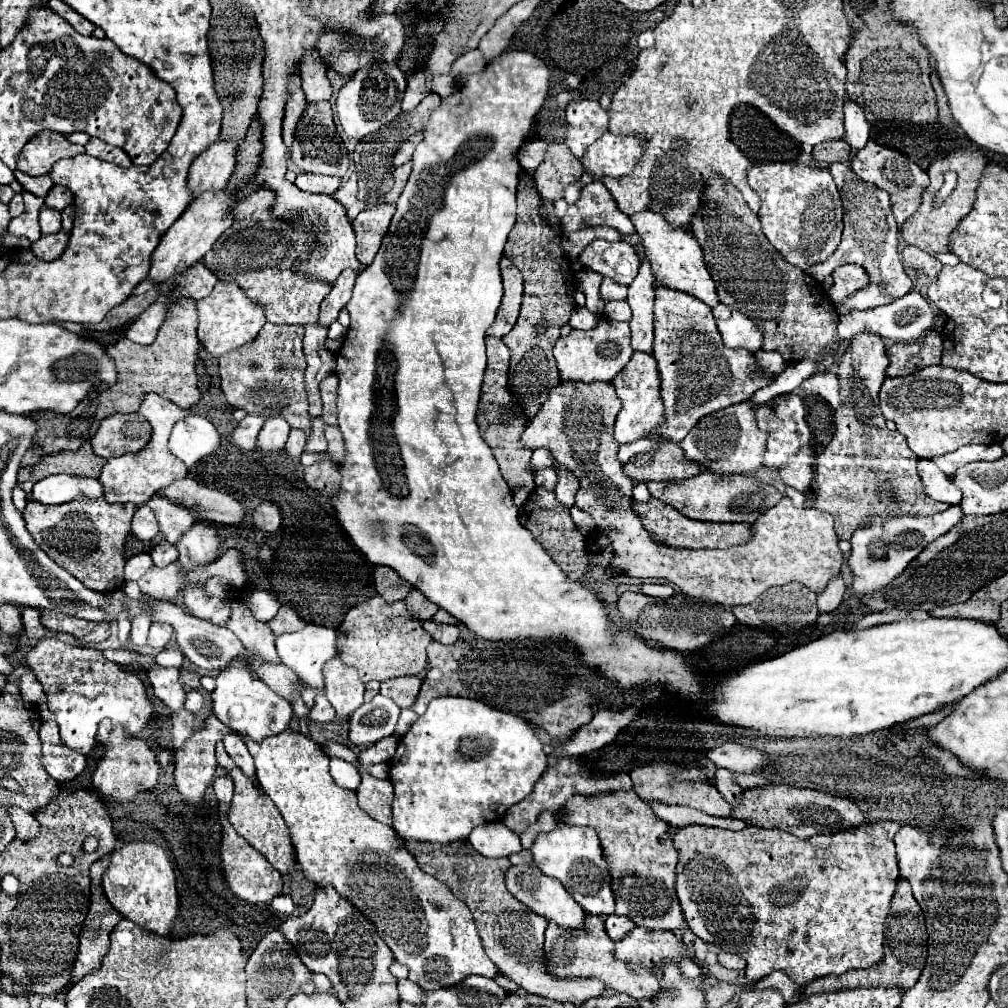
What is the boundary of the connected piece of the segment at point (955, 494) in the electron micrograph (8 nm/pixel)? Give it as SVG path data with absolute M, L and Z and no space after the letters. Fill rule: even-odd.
M930 459L918 461L918 475L922 479L922 487L928 497L944 503L960 503L962 491L958 491L956 485L938 469L938 465Z

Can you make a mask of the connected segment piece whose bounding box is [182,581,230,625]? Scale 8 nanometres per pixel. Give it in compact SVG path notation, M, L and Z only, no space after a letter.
M184 581L184 603L188 605L190 613L194 617L218 623L218 625L226 625L228 617L230 617L230 601L228 599L208 599L204 595L204 585L202 587L190 587Z

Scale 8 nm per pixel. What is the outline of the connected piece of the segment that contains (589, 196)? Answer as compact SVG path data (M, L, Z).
M602 181L584 185L580 199L568 207L562 219L564 231L576 231L592 225L606 225L622 235L636 233L632 221L618 209L612 193L604 187Z

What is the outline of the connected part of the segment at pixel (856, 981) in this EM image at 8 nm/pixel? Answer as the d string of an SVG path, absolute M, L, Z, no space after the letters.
M898 879L898 887L896 893L892 895L888 917L884 921L884 947L886 947L884 957L878 965L870 969L854 969L844 973L844 987L890 987L890 985L900 985L904 989L914 987L926 961L926 939L928 933L924 927L924 915L912 895L910 883L906 879Z

